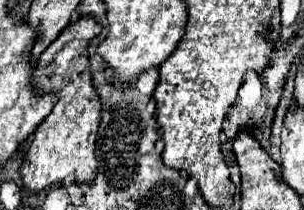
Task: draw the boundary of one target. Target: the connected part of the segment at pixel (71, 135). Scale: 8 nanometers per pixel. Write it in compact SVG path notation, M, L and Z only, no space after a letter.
M81 16L79 20L71 22L37 60L33 84L43 94L55 92L57 104L35 130L35 140L29 144L21 166L23 186L29 192L41 192L47 186L63 184L65 180L91 184L95 178L97 172L95 140L101 118L101 98L91 80L87 46L95 36L101 34L101 30L103 28L97 24L93 16Z

